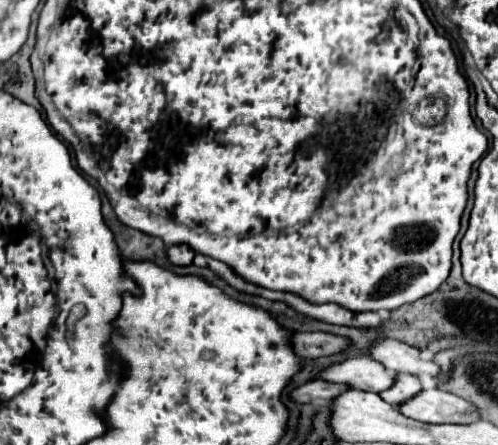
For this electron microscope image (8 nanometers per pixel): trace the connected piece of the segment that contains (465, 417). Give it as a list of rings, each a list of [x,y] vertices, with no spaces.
[[[439,388],[419,392],[399,406],[399,412],[429,424],[471,424],[481,418],[475,404]]]

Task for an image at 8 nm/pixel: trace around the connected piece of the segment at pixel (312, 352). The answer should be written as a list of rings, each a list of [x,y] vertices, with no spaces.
[[[297,332],[293,336],[293,350],[301,358],[319,358],[343,352],[349,348],[349,338],[327,332]]]

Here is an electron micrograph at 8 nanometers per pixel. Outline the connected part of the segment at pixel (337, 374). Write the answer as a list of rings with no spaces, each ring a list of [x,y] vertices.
[[[351,358],[341,364],[335,364],[327,368],[319,378],[329,382],[345,382],[355,390],[367,390],[367,392],[383,392],[389,390],[395,382],[397,372],[385,368],[381,362],[375,362],[373,358]]]

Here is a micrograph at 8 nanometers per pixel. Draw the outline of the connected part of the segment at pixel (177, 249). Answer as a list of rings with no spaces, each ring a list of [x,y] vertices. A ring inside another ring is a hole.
[[[173,244],[173,246],[169,246],[167,254],[169,254],[169,260],[175,266],[187,266],[187,264],[193,262],[195,250],[191,246],[187,246],[187,244]]]

